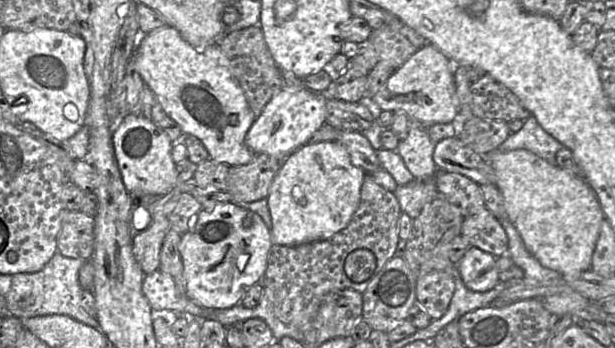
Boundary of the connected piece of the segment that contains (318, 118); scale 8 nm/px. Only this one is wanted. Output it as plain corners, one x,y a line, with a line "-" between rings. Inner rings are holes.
281,89
266,104
261,114
256,117
245,137
246,146
255,155
267,154
278,160
284,160
289,154
310,142
312,136
326,123
326,98
319,92
305,89

